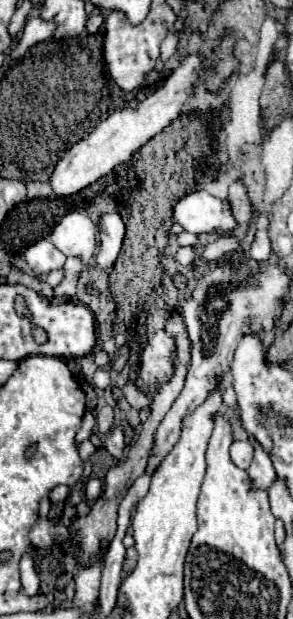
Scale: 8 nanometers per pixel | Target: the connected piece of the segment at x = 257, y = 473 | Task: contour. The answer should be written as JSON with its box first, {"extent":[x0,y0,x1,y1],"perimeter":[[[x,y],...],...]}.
{"extent":[248,436,276,490],"perimeter":[[[252,436],[248,438],[248,442],[254,446],[254,458],[252,458],[252,464],[250,464],[250,468],[248,468],[252,486],[254,486],[254,488],[268,490],[268,488],[272,486],[272,480],[276,478],[272,460],[270,460],[268,452],[266,452],[266,450],[264,450]]]}

